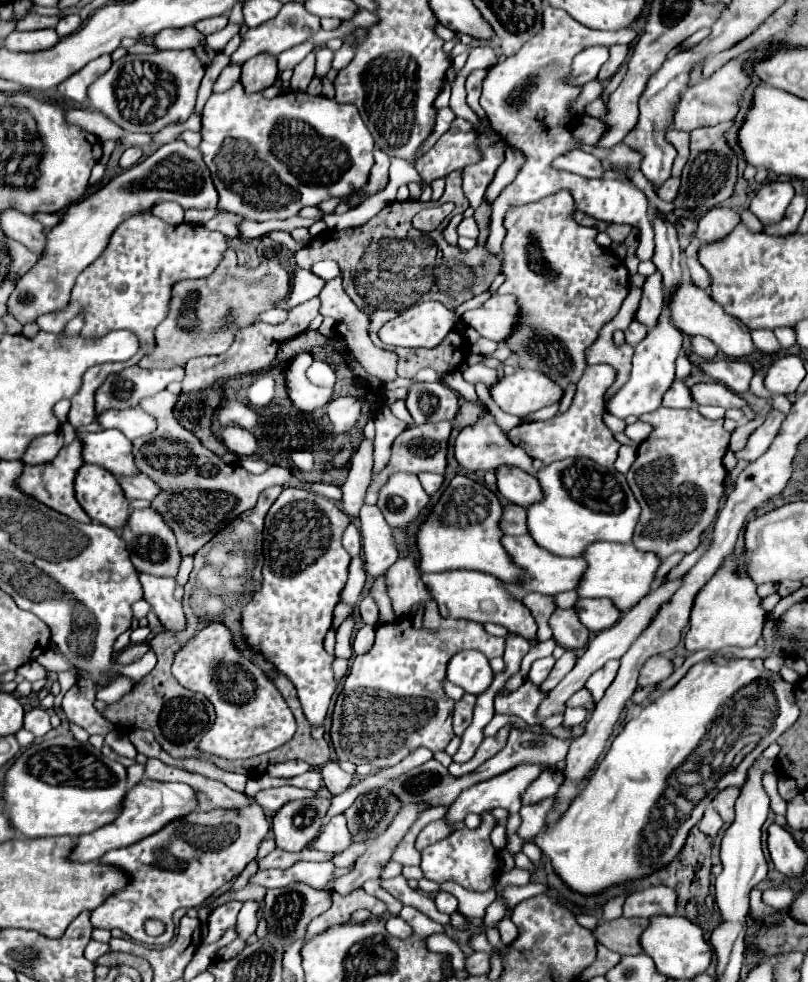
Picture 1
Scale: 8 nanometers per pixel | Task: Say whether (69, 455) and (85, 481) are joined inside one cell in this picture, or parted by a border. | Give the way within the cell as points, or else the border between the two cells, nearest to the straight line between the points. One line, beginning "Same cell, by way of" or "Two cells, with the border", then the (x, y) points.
Two cells, with the border (85, 463), (78, 470), (74, 488), (80, 506), (91, 518), (91, 521)

